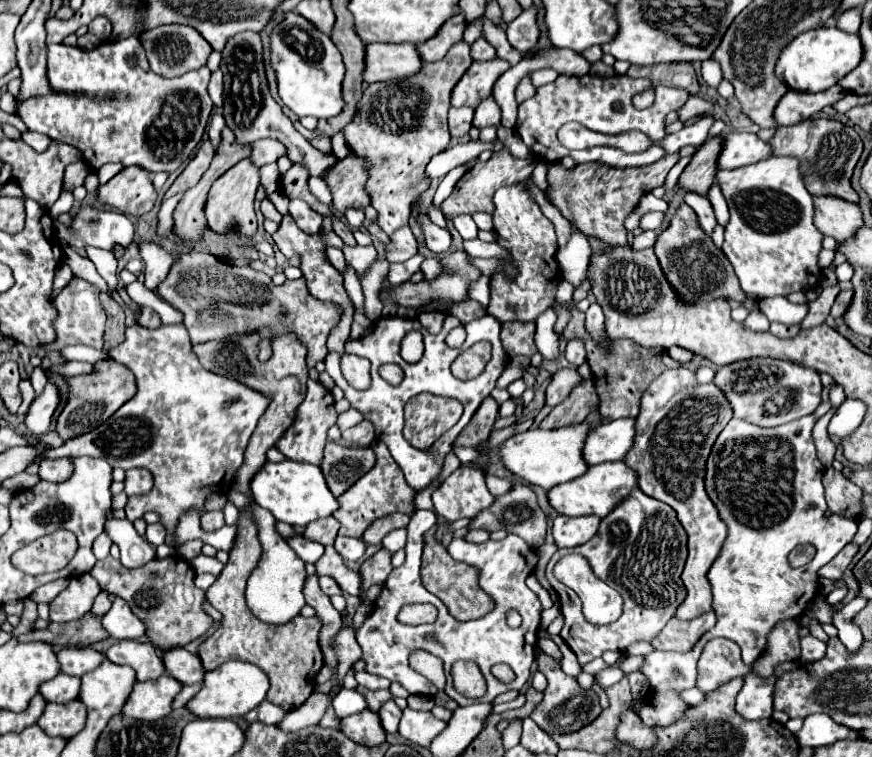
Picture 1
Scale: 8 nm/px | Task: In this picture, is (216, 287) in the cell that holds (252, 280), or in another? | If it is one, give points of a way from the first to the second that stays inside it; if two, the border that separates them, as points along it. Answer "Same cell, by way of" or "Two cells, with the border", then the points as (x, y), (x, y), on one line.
Same cell, by way of (235, 297)

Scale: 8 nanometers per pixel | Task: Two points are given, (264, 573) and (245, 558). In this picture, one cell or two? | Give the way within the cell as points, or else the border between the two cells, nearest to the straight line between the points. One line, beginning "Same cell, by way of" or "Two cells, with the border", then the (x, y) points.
Two cells, with the border (257, 533), (260, 545), (262, 546), (262, 554), (259, 564), (257, 564), (257, 567), (251, 572), (251, 576), (247, 580), (245, 593)

